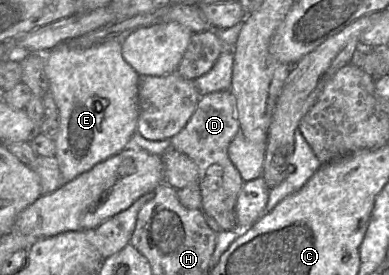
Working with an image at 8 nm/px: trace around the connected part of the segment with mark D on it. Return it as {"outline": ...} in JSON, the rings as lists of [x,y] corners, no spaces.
{"outline":[[[230,90],[202,95],[185,127],[171,137],[171,148],[188,155],[198,169],[201,209],[215,219],[222,230],[237,227],[236,201],[244,181],[228,155],[231,141],[240,133],[233,95]]]}

